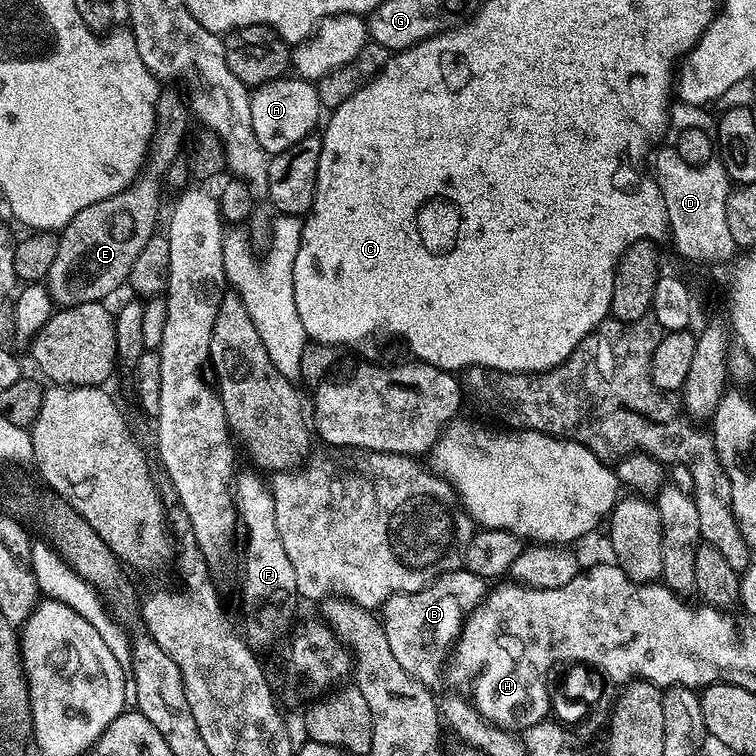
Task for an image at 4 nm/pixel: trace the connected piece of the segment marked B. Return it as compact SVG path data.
M467 570L444 572L436 577L432 583L427 584L417 592L396 592L382 605L382 623L386 630L386 642L390 642L390 651L394 653L394 659L400 663L402 670L414 678L425 682L432 682L436 671L443 669L446 657L450 649L455 645L460 629L464 627L464 621L469 612L484 599L486 595L486 581L478 574Z

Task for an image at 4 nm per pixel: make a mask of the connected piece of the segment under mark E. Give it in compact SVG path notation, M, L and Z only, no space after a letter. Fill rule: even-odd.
M176 86L161 87L156 99L156 129L152 135L152 145L148 150L148 159L139 176L128 188L121 188L118 194L110 198L102 198L102 202L94 202L94 206L86 206L74 214L74 218L59 233L60 245L57 257L46 277L46 287L52 295L53 305L60 308L73 308L86 302L104 302L111 292L125 287L130 266L134 266L134 258L142 251L142 246L157 235L156 223L160 220L160 176L164 176L172 168L172 163L180 156L180 147L184 144L184 135L188 132L190 121L190 104L185 93Z

